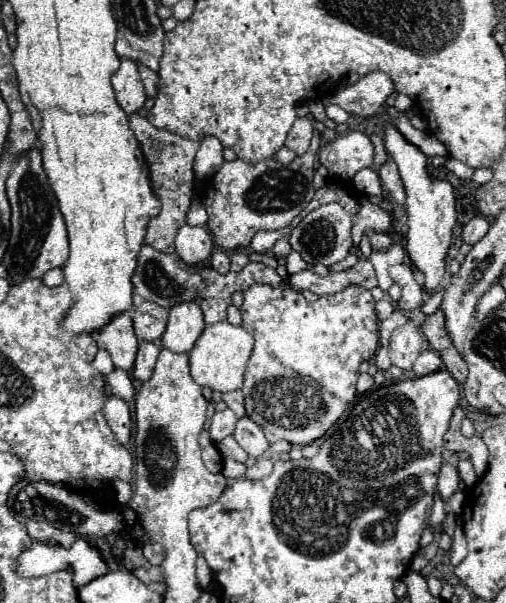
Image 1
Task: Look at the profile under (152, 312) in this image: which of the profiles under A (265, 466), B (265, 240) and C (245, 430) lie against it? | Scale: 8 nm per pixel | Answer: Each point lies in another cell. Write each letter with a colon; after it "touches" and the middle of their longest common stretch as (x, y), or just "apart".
A: apart
B: apart
C: apart

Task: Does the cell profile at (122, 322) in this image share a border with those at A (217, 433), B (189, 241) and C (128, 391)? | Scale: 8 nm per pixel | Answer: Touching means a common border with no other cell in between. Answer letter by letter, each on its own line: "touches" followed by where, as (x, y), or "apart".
A: apart
B: apart
C: touches (123, 369)

